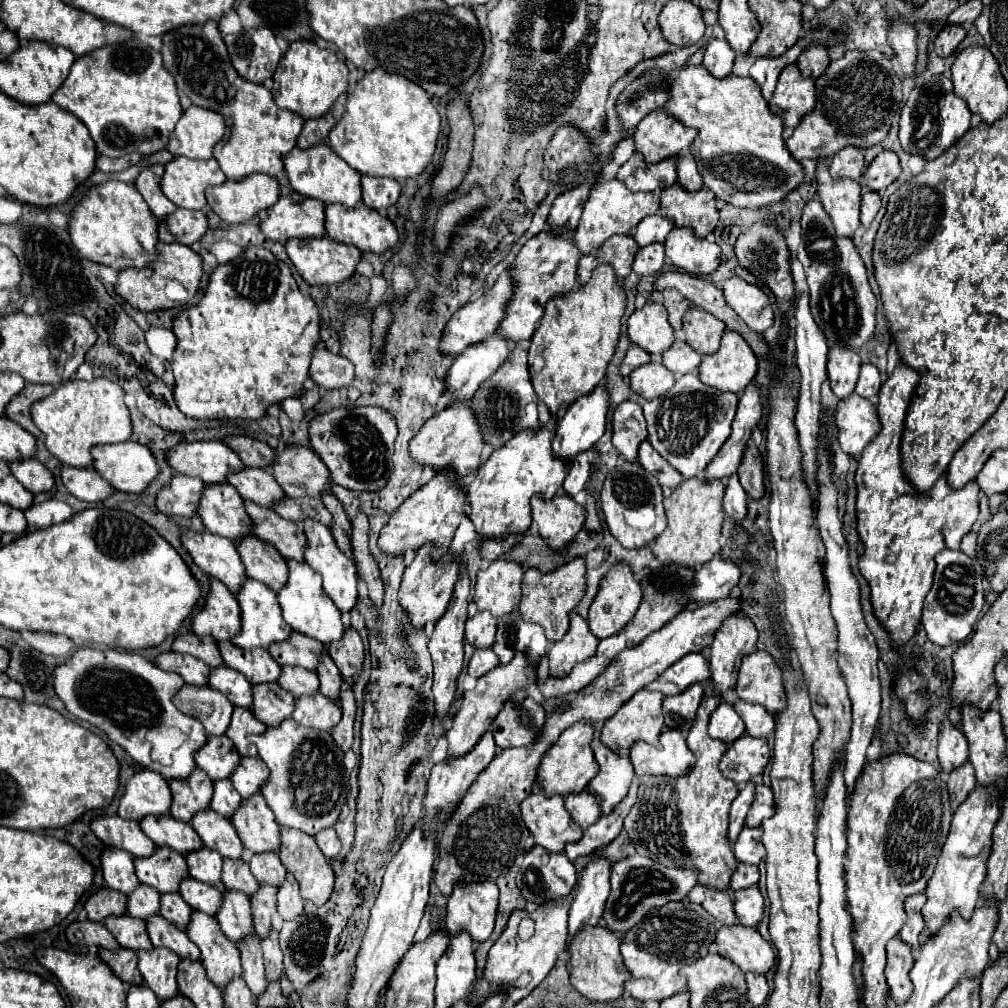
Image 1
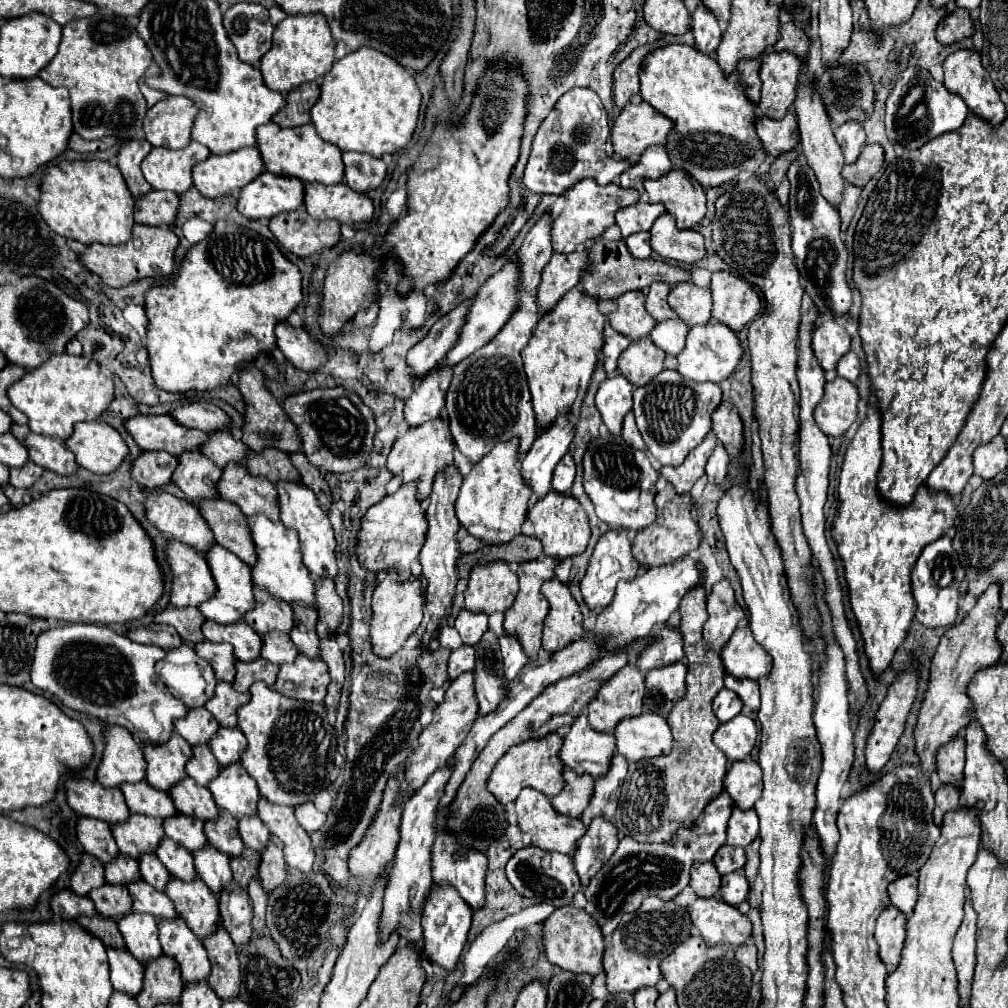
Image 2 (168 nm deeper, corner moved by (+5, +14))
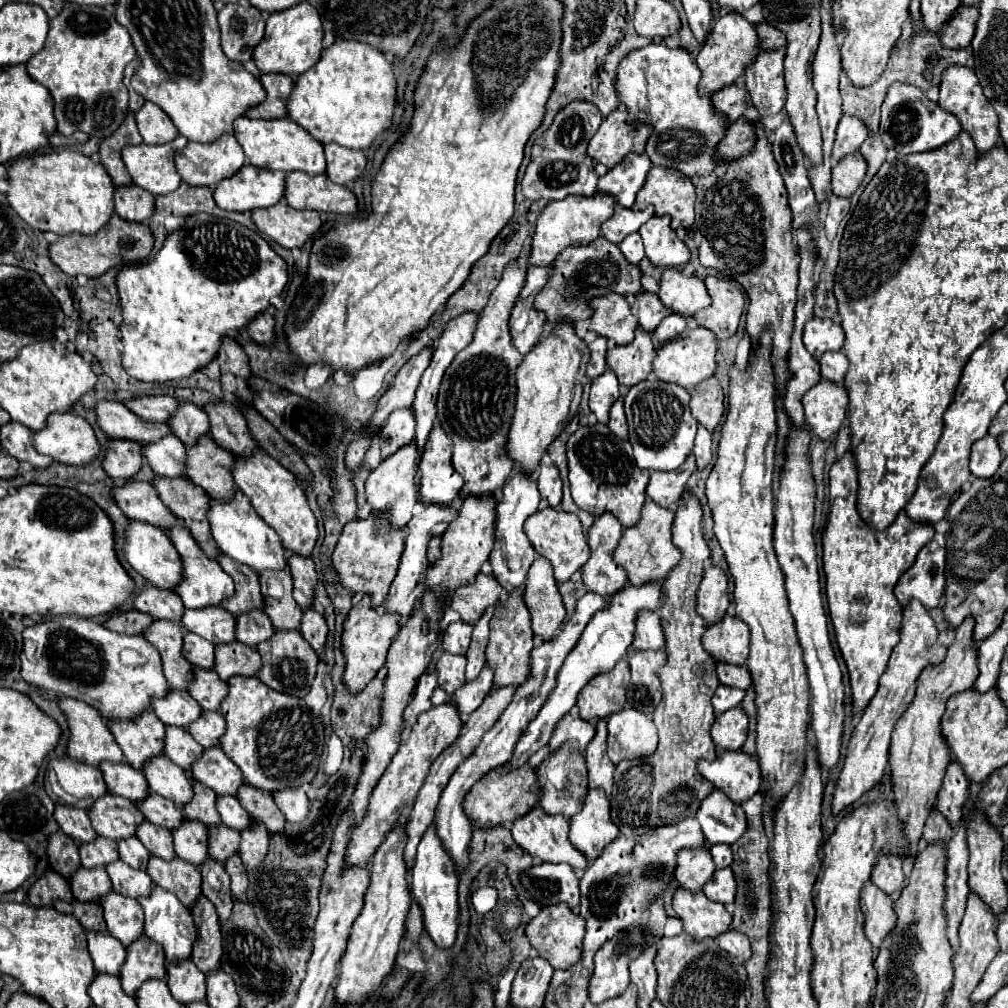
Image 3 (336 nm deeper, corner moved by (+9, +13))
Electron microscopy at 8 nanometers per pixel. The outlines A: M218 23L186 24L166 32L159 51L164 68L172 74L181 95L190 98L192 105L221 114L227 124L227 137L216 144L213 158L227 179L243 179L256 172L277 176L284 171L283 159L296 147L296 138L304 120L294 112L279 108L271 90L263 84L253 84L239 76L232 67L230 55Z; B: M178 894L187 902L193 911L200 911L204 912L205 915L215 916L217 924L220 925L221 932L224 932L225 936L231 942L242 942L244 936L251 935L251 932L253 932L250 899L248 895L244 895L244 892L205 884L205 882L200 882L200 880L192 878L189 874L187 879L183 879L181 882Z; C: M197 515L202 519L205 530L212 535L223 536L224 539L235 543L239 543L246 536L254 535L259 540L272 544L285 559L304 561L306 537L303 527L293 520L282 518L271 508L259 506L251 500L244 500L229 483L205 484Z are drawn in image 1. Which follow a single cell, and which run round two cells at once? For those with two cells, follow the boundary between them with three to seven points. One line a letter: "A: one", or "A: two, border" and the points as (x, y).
A: one
B: two, border (222, 888), (222, 902), (215, 913), (216, 916)
C: two, border (244, 500), (243, 508), (251, 521), (253, 534)

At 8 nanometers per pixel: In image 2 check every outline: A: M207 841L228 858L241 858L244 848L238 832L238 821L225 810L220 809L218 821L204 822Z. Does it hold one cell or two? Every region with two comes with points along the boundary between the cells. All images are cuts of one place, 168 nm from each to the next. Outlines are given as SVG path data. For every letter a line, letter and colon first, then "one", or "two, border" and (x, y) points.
A: one

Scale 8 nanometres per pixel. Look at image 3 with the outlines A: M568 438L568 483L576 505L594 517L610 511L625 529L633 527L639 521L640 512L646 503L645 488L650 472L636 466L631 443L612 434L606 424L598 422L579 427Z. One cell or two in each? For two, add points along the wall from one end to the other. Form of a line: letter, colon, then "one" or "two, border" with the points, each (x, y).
A: one

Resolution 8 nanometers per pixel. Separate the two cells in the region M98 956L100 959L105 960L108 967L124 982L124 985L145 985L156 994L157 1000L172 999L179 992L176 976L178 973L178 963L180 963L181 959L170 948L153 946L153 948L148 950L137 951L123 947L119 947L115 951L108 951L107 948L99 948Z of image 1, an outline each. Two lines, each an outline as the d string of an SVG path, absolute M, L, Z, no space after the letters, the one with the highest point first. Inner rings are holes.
M156 947L148 950L137 950L138 968L142 975L143 985L156 994L157 1000L172 999L178 994L178 963L176 952L167 947Z
M119 947L118 950L108 951L107 948L99 948L98 956L100 959L105 960L108 967L124 982L124 985L143 985L136 950Z

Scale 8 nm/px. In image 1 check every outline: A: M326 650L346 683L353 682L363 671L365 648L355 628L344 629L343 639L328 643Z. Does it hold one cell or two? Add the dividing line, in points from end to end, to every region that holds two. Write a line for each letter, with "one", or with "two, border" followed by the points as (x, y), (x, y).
A: one

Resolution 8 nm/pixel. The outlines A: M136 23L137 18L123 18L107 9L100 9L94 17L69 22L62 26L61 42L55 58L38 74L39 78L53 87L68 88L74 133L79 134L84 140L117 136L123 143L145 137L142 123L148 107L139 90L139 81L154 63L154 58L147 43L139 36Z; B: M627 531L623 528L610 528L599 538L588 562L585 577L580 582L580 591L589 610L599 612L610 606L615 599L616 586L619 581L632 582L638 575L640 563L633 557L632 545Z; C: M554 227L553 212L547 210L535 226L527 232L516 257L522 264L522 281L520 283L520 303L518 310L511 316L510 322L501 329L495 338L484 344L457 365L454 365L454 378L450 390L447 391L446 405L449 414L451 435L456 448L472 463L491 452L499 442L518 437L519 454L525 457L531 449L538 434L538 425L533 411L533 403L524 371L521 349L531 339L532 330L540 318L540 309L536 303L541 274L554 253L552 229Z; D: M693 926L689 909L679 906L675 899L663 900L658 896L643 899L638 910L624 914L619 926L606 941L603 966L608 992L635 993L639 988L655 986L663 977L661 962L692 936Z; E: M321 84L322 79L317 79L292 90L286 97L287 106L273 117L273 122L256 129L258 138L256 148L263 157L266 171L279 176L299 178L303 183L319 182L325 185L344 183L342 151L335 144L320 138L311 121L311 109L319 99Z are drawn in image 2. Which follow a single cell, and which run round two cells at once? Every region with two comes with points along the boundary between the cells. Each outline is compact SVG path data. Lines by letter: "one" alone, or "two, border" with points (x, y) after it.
A: one
B: one
C: one
D: one
E: two, border (273, 122), (286, 127), (311, 123)

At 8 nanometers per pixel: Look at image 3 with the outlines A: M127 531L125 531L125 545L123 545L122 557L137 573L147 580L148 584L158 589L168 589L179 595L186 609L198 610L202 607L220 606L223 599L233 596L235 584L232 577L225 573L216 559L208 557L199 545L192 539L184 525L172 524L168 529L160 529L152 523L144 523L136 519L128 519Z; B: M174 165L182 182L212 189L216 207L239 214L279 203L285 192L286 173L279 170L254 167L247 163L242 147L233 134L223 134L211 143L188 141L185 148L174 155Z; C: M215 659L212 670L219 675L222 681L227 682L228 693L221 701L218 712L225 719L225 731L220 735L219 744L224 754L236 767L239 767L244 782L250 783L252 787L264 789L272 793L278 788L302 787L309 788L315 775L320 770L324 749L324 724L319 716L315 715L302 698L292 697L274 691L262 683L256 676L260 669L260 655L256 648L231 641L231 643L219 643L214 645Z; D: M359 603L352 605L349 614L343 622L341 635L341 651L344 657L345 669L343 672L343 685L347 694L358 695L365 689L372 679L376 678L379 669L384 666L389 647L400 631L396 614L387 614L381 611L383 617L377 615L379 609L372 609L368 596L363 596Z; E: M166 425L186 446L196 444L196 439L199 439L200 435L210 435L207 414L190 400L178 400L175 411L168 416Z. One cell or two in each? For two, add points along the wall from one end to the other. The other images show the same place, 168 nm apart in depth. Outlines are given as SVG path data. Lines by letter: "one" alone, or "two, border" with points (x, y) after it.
A: two, border (163, 530), (166, 532), (182, 564), (182, 573), (174, 590)
B: two, border (246, 163), (230, 175), (222, 178), (214, 186), (213, 190)
C: two, border (255, 676), (232, 674), (225, 680)
D: one
E: one

